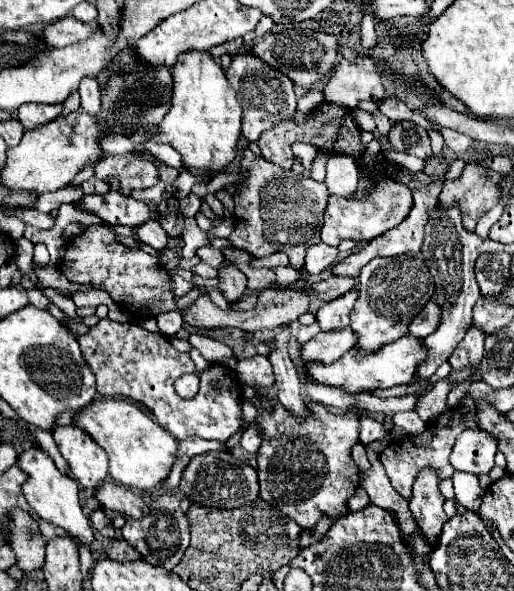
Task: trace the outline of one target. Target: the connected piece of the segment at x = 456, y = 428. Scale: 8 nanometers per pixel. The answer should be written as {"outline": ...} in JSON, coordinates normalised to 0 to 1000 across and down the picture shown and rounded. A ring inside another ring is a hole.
{"outline":[[[887,685],[868,692],[864,699],[856,699],[852,709],[844,709],[833,726],[817,736],[782,736],[774,743],[767,743],[735,773],[751,794],[751,804],[759,807],[763,824],[786,841],[786,844],[802,844],[802,821],[813,807],[813,800],[829,790],[844,794],[852,804],[852,814],[868,814],[879,810],[879,804],[887,800],[887,794],[875,783],[875,763],[879,753],[887,746],[887,739],[907,729],[907,726],[922,726],[922,729],[938,729],[930,723],[930,695],[926,692],[911,692],[903,685]]]}

